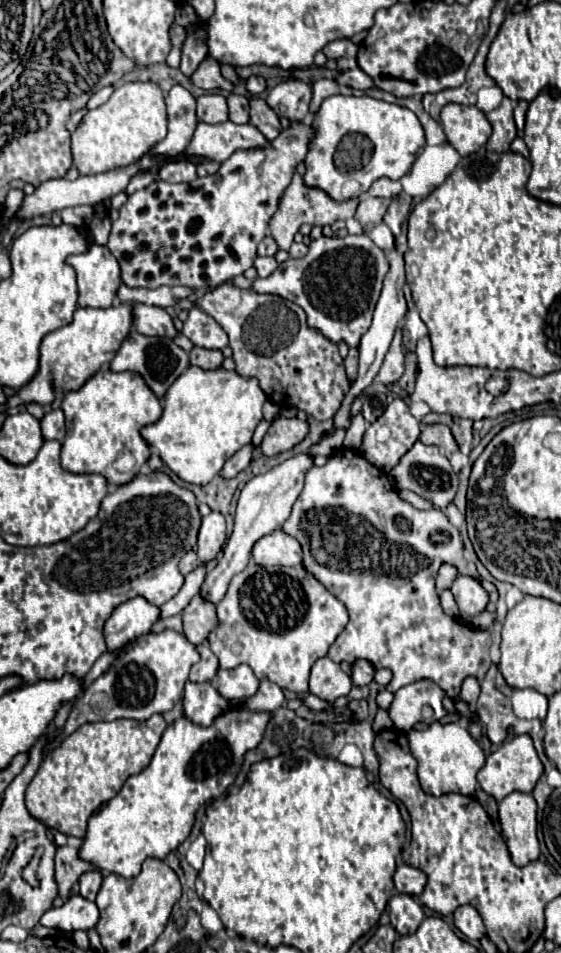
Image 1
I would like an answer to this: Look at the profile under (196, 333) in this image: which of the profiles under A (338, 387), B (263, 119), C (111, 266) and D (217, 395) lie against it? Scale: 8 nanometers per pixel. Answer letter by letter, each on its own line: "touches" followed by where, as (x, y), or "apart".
A: touches (216, 321)
B: apart
C: apart
D: apart

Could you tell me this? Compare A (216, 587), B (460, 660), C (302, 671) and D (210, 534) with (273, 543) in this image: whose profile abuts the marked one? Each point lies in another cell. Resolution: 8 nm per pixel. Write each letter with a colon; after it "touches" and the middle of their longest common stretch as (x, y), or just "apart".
A: touches (259, 539)
B: touches (296, 541)
C: touches (274, 566)
D: apart

